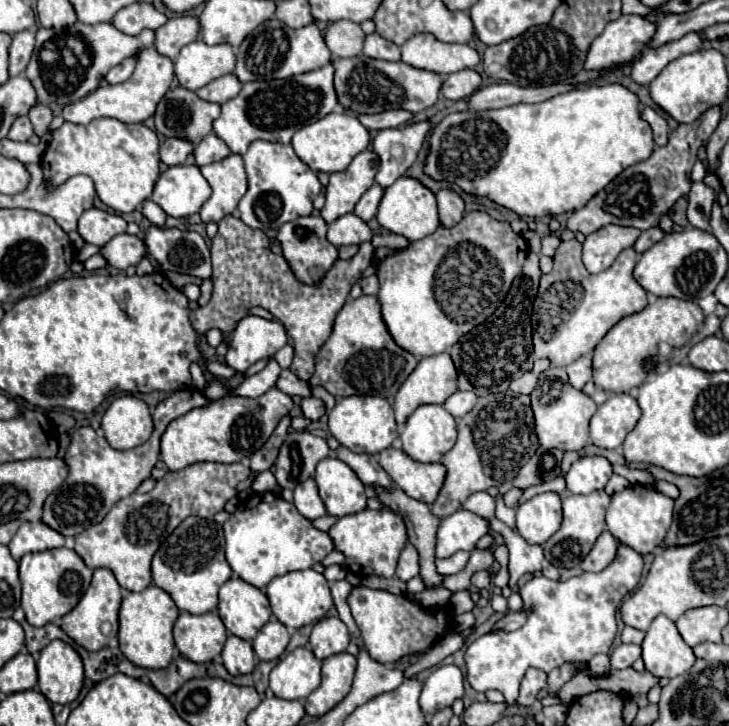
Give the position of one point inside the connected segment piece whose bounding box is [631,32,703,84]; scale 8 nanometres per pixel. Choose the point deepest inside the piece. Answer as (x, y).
(648, 64)

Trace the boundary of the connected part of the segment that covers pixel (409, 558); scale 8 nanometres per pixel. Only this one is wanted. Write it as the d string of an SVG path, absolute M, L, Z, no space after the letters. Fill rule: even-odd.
M407 544L405 550L399 556L397 578L403 580L403 582L407 582L407 580L411 580L417 574L419 574L419 554L417 554L417 550L411 544Z

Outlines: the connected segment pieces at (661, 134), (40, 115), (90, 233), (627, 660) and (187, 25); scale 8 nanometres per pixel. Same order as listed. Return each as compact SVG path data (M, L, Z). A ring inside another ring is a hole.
M643 108L643 120L647 120L653 128L653 136L655 136L655 144L657 146L665 146L669 140L669 124L663 116L659 116L653 108Z
M37 102L37 106L33 106L33 110L31 110L31 124L33 124L35 130L43 130L43 132L35 132L40 138L45 134L51 118L53 118L53 112L51 112L49 106L39 104L39 102Z
M89 208L79 218L79 234L85 242L95 246L105 246L113 236L123 234L127 230L127 222L119 214L109 214L99 208Z
M621 644L611 652L611 668L629 668L637 658L641 658L641 646Z
M177 16L171 18L165 26L155 32L155 48L159 54L175 60L179 50L197 40L199 36L199 22L191 16Z

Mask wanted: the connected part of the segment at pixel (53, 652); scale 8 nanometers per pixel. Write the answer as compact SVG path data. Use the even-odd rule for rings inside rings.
M53 640L45 646L37 660L39 690L49 702L69 704L83 686L83 662L71 644Z

